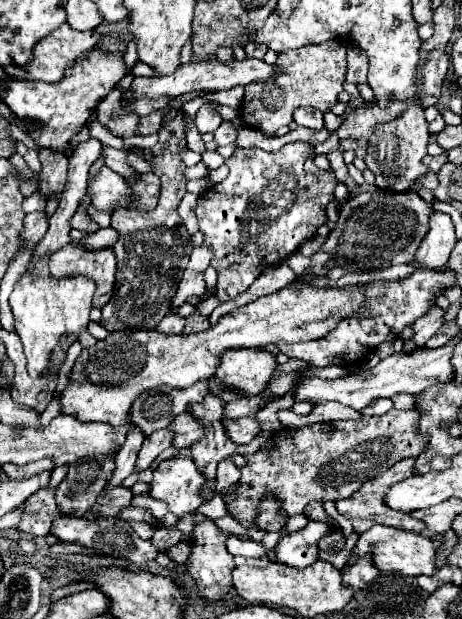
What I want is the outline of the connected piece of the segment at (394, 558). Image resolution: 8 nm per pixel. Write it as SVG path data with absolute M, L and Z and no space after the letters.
M374 524L370 530L360 534L358 544L352 552L352 558L348 562L354 562L354 556L364 556L366 552L372 552L376 568L384 574L398 572L404 576L420 576L420 574L432 576L432 574L436 574L436 558L438 558L440 546L442 546L442 542L434 542L422 534L414 534L414 532L386 526L386 524Z

